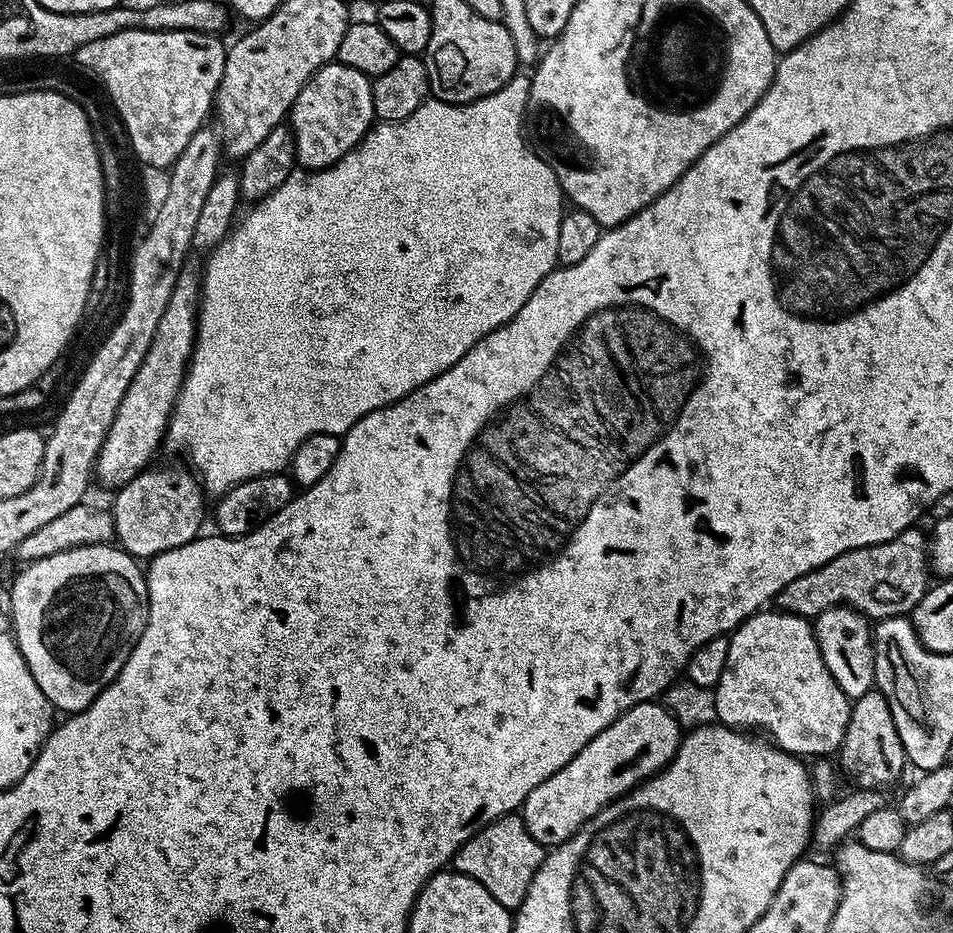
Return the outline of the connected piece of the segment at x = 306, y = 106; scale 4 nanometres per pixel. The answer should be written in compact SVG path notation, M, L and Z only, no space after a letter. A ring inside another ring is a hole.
M339 62L323 64L309 78L303 90L298 94L298 98L292 103L290 127L296 143L297 165L304 170L328 168L334 162L341 160L349 150L355 148L363 140L368 129L373 127L375 120L372 80L366 74L362 74L362 70L354 70L354 66L346 66Z

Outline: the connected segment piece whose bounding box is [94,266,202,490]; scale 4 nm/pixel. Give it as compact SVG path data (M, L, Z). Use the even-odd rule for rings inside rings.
M191 266L181 268L170 294L170 302L166 302L166 310L162 310L150 350L146 350L146 358L142 358L142 366L138 366L118 406L118 414L96 459L95 479L101 480L111 490L123 487L147 469L153 463L152 455L159 450L160 444L162 448L165 443L168 420L172 417L176 399L184 384L184 375L188 373L192 350L196 346L201 295L201 273L197 269L195 272Z

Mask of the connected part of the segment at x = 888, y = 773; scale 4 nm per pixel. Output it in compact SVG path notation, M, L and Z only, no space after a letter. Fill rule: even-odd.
M873 688L853 701L850 722L847 723L846 738L838 753L838 764L852 778L856 788L884 790L896 781L906 768L904 747L898 736L896 720L890 713L889 700Z

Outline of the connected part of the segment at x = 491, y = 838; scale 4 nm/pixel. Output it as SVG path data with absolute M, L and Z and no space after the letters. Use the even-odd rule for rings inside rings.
M509 814L490 821L481 832L474 833L457 850L450 864L455 871L486 886L486 890L490 890L490 894L494 894L504 908L515 910L526 898L526 890L545 855L545 845L537 842L530 830L526 830L523 815Z

